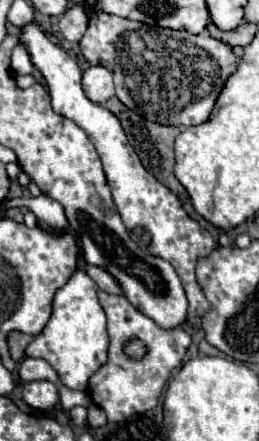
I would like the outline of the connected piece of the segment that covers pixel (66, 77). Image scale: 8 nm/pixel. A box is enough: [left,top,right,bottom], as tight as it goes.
[18,22,216,318]

